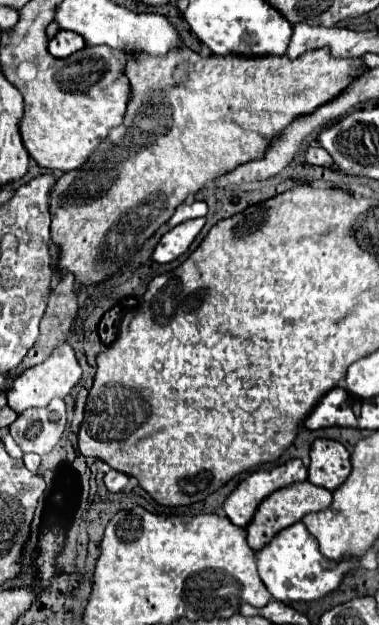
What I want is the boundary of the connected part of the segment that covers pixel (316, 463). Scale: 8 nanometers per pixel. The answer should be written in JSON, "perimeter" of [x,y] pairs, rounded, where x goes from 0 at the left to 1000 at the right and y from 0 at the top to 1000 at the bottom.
{"perimeter":[[[831,702],[821,715],[815,770],[826,776],[884,786],[926,757],[921,722],[873,702]]]}

